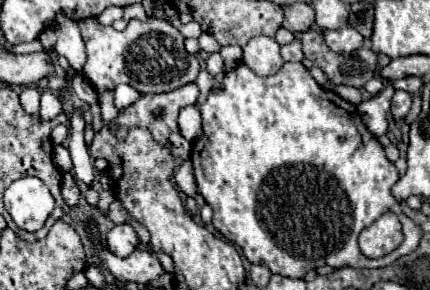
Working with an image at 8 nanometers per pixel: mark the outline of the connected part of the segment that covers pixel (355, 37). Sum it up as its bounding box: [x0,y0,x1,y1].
[324,27,364,53]

